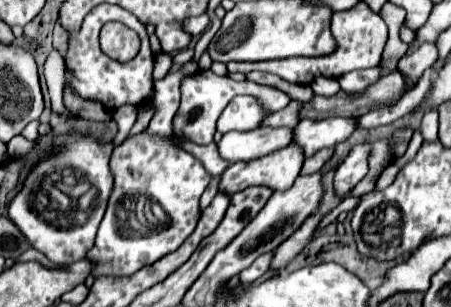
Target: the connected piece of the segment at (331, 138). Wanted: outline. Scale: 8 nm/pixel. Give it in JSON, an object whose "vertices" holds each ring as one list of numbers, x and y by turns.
{"vertices":[[356,117,302,119,294,129,294,143,302,145,306,157,324,147,336,147,358,129]]}

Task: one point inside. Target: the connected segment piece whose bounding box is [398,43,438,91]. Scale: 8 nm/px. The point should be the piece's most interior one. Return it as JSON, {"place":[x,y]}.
{"place":[412,66]}

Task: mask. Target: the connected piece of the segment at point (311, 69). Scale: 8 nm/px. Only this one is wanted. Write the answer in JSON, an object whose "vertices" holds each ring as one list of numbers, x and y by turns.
{"vertices":[[366,3,356,5,350,11,338,11,338,13,334,13,332,15,332,33,334,33,334,39,340,41,340,45,338,45,338,49,330,57,294,57,294,59,260,61,260,63,248,63,248,65,230,61,228,63,228,73,236,73,236,71,242,71,242,73,264,71,264,73,278,75,284,81,302,83,302,85,312,83,316,77,334,77,334,79,338,79,344,73,350,73,354,69,376,67,378,61,380,61,380,57,382,57,386,39,388,39,388,27,386,27,386,23,382,21,382,17,378,13,370,11,370,7]]}

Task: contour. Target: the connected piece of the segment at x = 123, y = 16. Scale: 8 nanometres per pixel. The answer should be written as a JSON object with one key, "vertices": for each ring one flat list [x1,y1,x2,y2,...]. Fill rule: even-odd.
{"vertices":[[102,3,86,15,86,19,82,21,82,27,74,35,68,37,68,51,64,55,64,65,66,65,66,85,72,89,72,93,76,93,84,101,100,103,106,111,116,111,118,107,122,107,126,103,138,107,144,101,150,101,154,97,154,79,152,79,154,55,152,55,152,49,148,43,146,25,142,21,138,21,138,17,134,17,134,13,130,13,118,5],[108,21,120,21,138,33,142,47,140,47,140,53,136,55,136,59,132,59,128,63,118,63,102,53,100,43,98,43,98,33,102,29,102,25]]}

